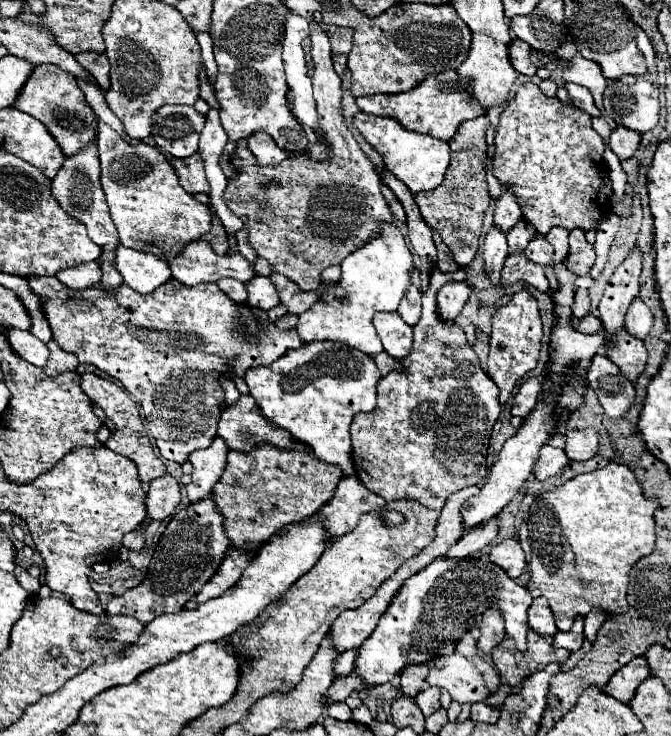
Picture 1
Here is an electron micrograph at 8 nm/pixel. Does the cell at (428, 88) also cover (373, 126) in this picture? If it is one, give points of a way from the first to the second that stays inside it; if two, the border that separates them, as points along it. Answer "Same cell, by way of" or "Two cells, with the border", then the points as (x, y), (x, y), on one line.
Two cells, with the border (362, 112), (393, 117), (405, 129), (424, 133), (441, 141), (448, 142)

